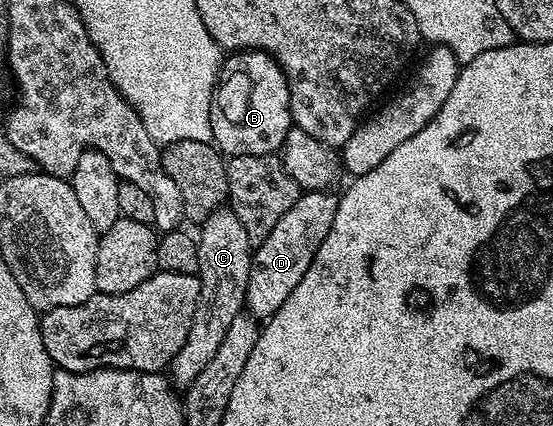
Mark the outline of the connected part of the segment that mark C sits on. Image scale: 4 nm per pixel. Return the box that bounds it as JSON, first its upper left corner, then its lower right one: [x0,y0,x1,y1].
[168,207,252,387]

